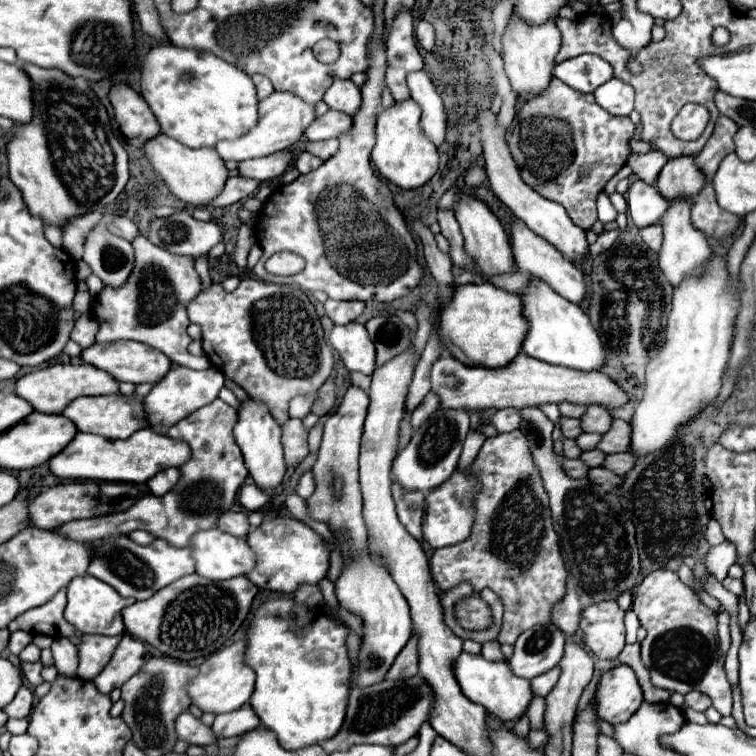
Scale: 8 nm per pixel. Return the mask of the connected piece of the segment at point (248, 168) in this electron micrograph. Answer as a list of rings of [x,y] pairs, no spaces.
[[[275,152],[273,156],[263,156],[263,158],[253,158],[253,160],[243,160],[237,170],[241,178],[253,178],[253,180],[273,180],[281,176],[291,164],[291,154],[289,152]]]

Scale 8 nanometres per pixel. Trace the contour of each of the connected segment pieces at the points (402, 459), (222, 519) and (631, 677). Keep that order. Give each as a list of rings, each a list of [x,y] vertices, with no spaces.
[[[435,410],[425,424],[421,424],[419,430],[413,432],[411,442],[397,454],[393,468],[391,468],[391,478],[395,484],[399,484],[403,490],[417,490],[417,492],[431,492],[433,488],[441,486],[457,468],[457,460],[465,442],[465,436],[469,432],[469,414],[467,412],[445,412],[445,410]]]
[[[223,512],[217,520],[217,528],[223,532],[229,532],[233,536],[245,538],[249,532],[249,522],[247,522],[247,514],[245,512]]]
[[[617,666],[603,674],[597,686],[597,716],[619,724],[629,720],[643,702],[643,690],[631,666]]]

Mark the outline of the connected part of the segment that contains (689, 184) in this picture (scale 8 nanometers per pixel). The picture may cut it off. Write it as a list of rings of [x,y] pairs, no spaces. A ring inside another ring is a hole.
[[[677,158],[669,160],[657,178],[657,190],[663,198],[669,202],[689,196],[695,196],[705,184],[705,178],[701,178],[699,168],[693,164],[693,158]]]

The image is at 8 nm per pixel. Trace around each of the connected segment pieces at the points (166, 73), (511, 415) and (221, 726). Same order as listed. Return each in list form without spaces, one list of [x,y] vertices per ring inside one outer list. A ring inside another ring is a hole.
[[[161,44],[151,48],[141,64],[141,96],[155,114],[161,132],[189,148],[215,146],[219,140],[235,140],[237,136],[241,136],[241,132],[247,132],[257,122],[259,102],[251,78],[245,76],[245,72],[241,72],[239,68],[233,68],[233,64],[225,64],[225,60],[205,50],[179,48],[175,44]],[[185,74],[189,74],[191,80],[183,80]]]
[[[515,408],[497,410],[497,412],[489,418],[489,424],[497,430],[497,434],[517,430],[517,428],[519,428],[519,422],[521,422],[521,418],[517,416],[517,412],[519,412],[519,410],[515,410]]]
[[[245,704],[235,712],[217,714],[211,730],[213,730],[213,734],[217,738],[231,738],[231,736],[243,734],[245,730],[253,730],[257,726],[259,726],[257,714],[249,708],[249,704]]]

